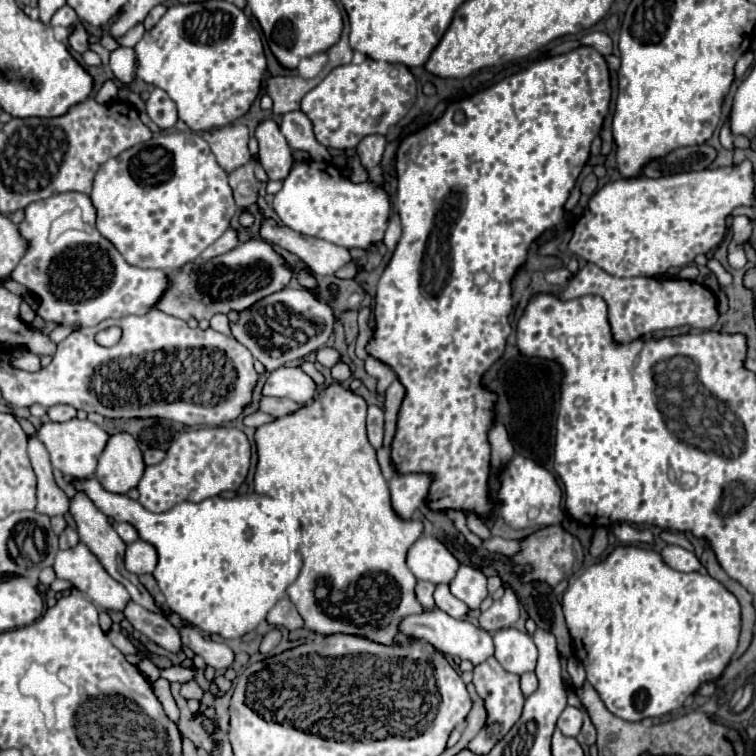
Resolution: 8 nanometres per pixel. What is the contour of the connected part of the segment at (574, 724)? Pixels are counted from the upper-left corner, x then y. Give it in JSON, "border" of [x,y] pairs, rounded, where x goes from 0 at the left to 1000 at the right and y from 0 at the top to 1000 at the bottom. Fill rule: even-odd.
{"border":[[[747,935],[747,940],[737,954],[737,962],[750,975],[761,975],[769,967],[769,959],[771,959],[771,943],[763,935]]]}

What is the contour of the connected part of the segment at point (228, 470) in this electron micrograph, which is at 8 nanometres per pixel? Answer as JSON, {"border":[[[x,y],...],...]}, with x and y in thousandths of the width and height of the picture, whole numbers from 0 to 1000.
{"border":[[[263,565],[245,570],[231,581],[221,597],[221,604],[192,620],[184,636],[184,665],[202,676],[224,676],[239,663],[269,663],[295,649],[311,649],[327,634],[332,618],[332,586],[321,570],[311,565]]]}

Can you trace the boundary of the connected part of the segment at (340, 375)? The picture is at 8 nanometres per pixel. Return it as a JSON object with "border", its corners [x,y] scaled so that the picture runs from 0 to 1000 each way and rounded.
{"border":[[[448,478],[448,480],[438,488],[438,496],[440,496],[440,501],[443,501],[446,507],[454,507],[454,504],[464,501],[464,491],[462,491],[462,485],[459,485],[454,478]]]}

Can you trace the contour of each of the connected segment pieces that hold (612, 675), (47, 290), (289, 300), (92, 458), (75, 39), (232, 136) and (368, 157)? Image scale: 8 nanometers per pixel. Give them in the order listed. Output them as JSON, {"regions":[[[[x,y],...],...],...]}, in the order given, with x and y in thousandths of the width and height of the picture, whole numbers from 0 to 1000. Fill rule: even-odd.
{"regions":[[[[816,724],[800,742],[782,747],[766,766],[761,766],[753,779],[745,787],[745,811],[750,819],[750,829],[753,837],[758,843],[758,856],[761,856],[761,866],[769,872],[774,888],[776,888],[776,901],[787,909],[787,914],[792,917],[795,927],[800,930],[800,935],[827,951],[827,954],[848,954],[848,951],[858,951],[858,948],[872,948],[880,946],[885,940],[898,938],[906,925],[911,919],[917,919],[927,903],[933,901],[946,901],[951,898],[951,893],[956,890],[956,885],[964,880],[967,869],[970,869],[978,849],[980,833],[980,804],[975,790],[962,782],[951,769],[946,769],[940,761],[927,761],[927,758],[901,758],[888,753],[872,731],[866,729],[856,729],[848,724]]],[[[81,255],[70,258],[57,266],[46,266],[33,276],[33,290],[25,295],[28,311],[38,319],[38,329],[33,340],[25,345],[20,358],[15,361],[15,369],[30,374],[41,388],[46,388],[54,398],[49,417],[54,417],[60,425],[70,425],[78,430],[99,430],[104,427],[107,433],[123,433],[134,427],[136,422],[144,419],[163,419],[163,417],[189,417],[197,414],[208,401],[210,393],[221,385],[224,377],[224,364],[213,356],[187,356],[179,351],[171,351],[160,335],[126,303],[126,276],[112,255]],[[97,274],[110,276],[110,292],[123,300],[120,308],[112,306],[89,306],[86,311],[78,311],[73,319],[67,319],[67,295],[81,287],[86,279],[94,279]]],[[[377,380],[366,388],[348,393],[348,398],[340,398],[337,403],[332,403],[332,409],[316,414],[316,422],[311,427],[303,427],[303,433],[311,451],[324,456],[332,470],[343,475],[358,493],[427,459],[440,440],[440,427],[443,419],[435,401],[422,398],[414,388],[403,382]]],[[[94,554],[89,560],[60,560],[49,575],[57,583],[57,589],[62,591],[70,618],[78,620],[81,626],[89,626],[89,628],[97,628],[104,634],[120,631],[126,626],[128,610],[144,581],[144,573],[139,573],[131,562],[120,560],[118,554],[112,554],[112,557]]],[[[102,30],[102,41],[91,49],[91,60],[102,67],[102,70],[112,70],[118,65],[118,49],[115,41],[110,38],[107,30]]],[[[308,163],[308,165],[300,165],[295,171],[271,173],[269,184],[276,189],[279,200],[287,208],[287,216],[300,229],[329,216],[329,210],[332,210],[332,202],[327,197],[329,173],[321,163]]],[[[485,179],[472,192],[472,202],[478,208],[478,216],[488,224],[488,237],[507,242],[507,224],[504,224],[504,208],[509,197],[509,181],[507,179]]]]}

